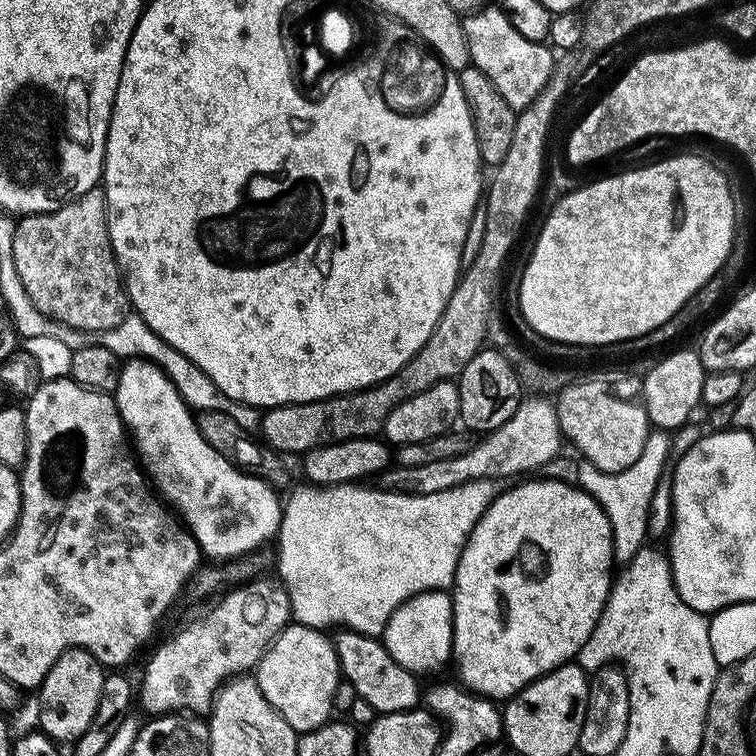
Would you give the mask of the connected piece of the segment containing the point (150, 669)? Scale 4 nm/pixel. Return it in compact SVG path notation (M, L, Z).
M249 579L239 586L227 589L215 601L213 608L196 616L185 628L180 628L165 644L156 648L156 653L148 660L144 668L144 681L138 684L138 704L148 714L208 714L212 711L212 701L217 699L227 680L233 676L251 673L263 658L267 648L276 641L282 629L292 620L290 598L279 579Z

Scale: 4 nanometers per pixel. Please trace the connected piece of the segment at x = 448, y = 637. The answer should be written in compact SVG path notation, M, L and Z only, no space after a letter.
M447 591L411 596L390 614L382 637L384 649L406 670L417 674L436 672L452 660L452 598Z

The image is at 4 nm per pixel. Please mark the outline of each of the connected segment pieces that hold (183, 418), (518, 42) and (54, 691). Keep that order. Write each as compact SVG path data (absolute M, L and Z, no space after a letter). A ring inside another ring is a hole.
M129 359L120 369L114 399L151 483L178 513L187 531L198 542L201 553L207 559L208 556L212 559L209 561L235 562L252 554L248 552L262 547L271 536L273 539L279 533L282 500L276 497L279 496L277 489L235 468L230 461L222 458L222 454L218 454L218 450L214 450L214 446L210 446L210 442L206 442L206 438L202 438L193 409L188 407L182 394L178 394L174 382L170 382L161 368L150 360Z
M496 6L496 8L480 7L477 12L467 13L463 20L464 40L468 43L468 56L472 59L469 60L471 67L482 70L482 74L486 74L486 78L490 78L490 82L494 82L500 100L509 108L523 110L530 107L554 75L554 69L552 69L553 49L547 43L539 44L530 42L530 38L522 38L522 34L518 34L518 30L514 30L514 26L510 26L510 18L506 18L504 9L500 6Z
M71 648L66 650L50 666L46 678L40 683L38 695L40 695L40 724L39 731L43 732L57 745L71 745L91 726L94 714L98 710L98 702L102 698L102 686L106 669L99 664L84 648Z

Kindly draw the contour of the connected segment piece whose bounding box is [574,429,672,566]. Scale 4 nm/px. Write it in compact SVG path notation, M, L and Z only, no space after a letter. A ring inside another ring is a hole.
M663 429L649 431L638 461L624 471L598 470L589 460L581 459L576 468L577 485L590 493L602 506L611 524L613 561L620 566L633 560L634 554L645 545L646 532L654 538L665 539L671 531L672 491L669 485L658 486L670 454L669 433Z

